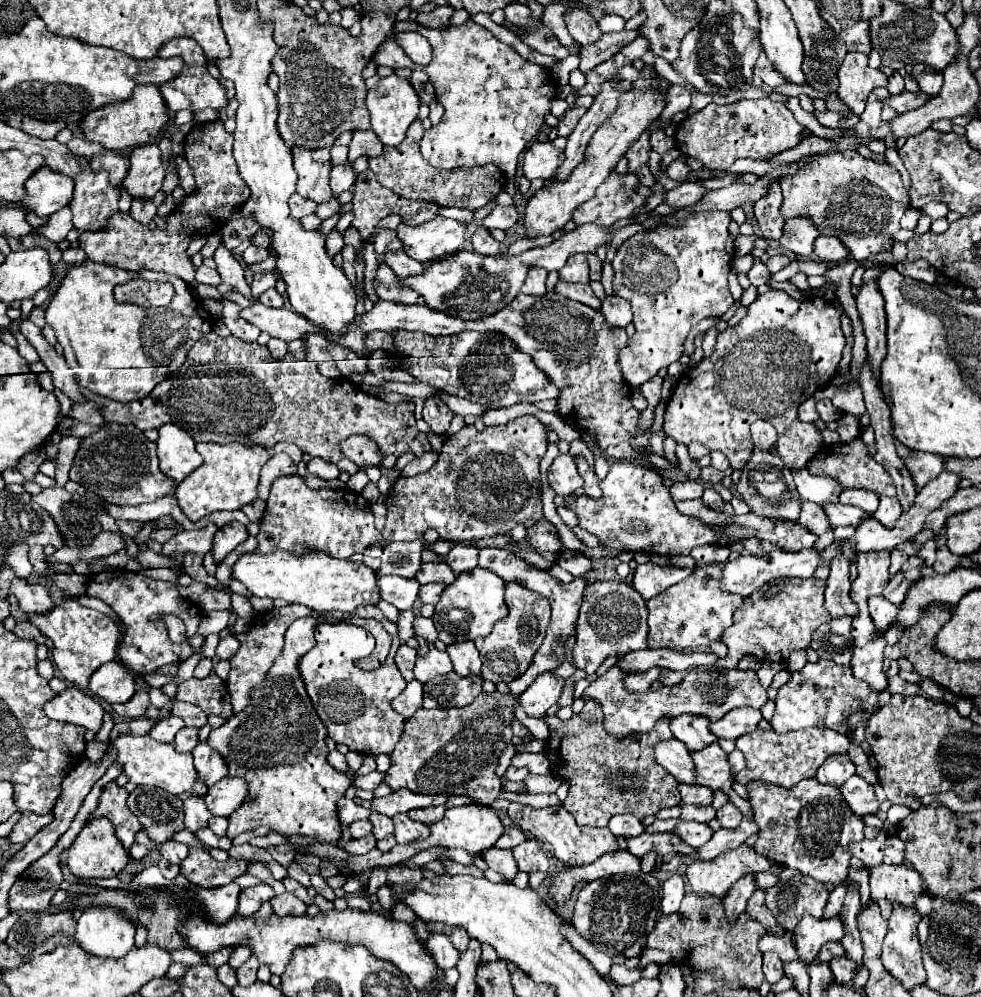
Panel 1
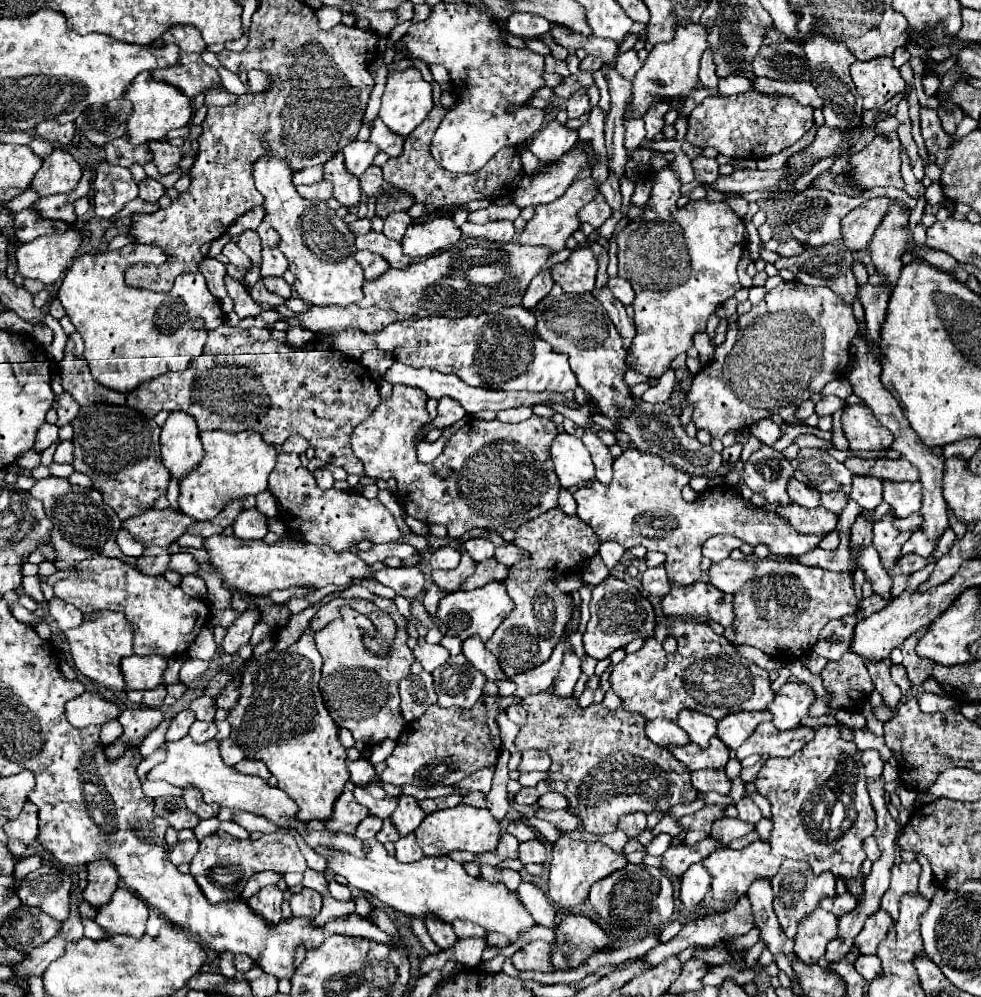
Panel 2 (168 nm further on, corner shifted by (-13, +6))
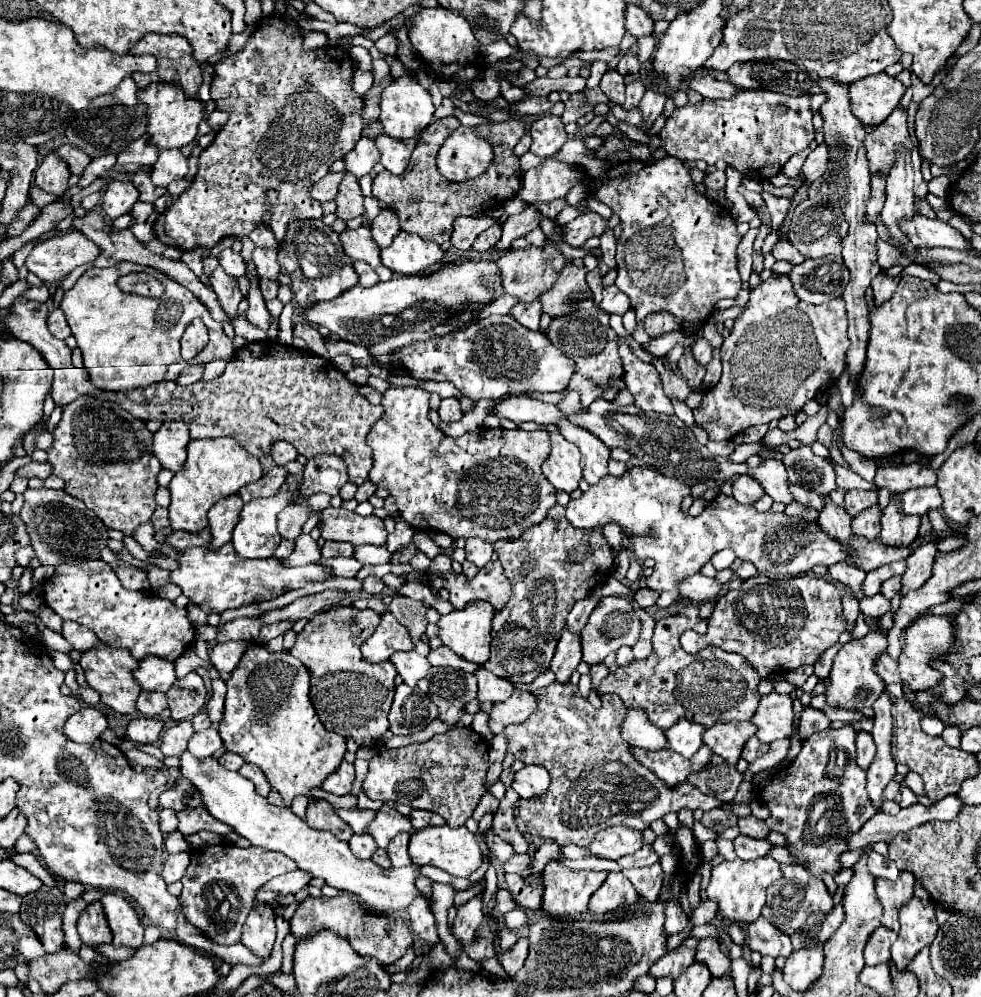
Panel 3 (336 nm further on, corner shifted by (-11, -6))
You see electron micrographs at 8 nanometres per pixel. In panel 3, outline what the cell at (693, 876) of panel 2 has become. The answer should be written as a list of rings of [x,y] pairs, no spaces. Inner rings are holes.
[[[705,900],[701,902],[701,906],[697,910],[693,910],[693,924],[699,926],[699,924],[709,924],[717,914],[717,902],[713,900]]]

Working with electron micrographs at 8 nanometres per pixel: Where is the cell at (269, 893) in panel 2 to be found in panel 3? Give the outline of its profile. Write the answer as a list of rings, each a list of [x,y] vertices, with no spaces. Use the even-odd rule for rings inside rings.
[[[257,904],[245,922],[241,944],[245,944],[255,956],[267,958],[275,942],[275,914],[267,904]]]

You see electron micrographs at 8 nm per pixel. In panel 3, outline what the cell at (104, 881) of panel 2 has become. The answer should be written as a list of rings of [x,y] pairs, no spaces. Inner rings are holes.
[[[99,902],[89,904],[85,912],[81,912],[77,922],[77,932],[81,942],[93,950],[97,950],[97,946],[101,944],[111,944],[111,932]]]

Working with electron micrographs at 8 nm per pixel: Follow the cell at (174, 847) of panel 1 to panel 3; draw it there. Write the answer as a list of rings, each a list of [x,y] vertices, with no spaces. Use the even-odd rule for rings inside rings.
[[[187,852],[167,856],[167,860],[163,862],[163,870],[161,870],[163,880],[167,884],[173,884],[173,882],[181,880],[183,874],[185,874],[185,870],[187,870],[187,864],[189,864],[189,854]]]

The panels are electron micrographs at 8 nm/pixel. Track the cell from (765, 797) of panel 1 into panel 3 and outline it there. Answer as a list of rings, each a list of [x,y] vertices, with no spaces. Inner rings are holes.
[[[843,726],[839,730],[827,728],[823,732],[811,734],[803,740],[803,748],[789,768],[779,770],[771,782],[761,790],[761,798],[771,810],[767,818],[767,826],[775,832],[783,832],[791,842],[789,852],[805,860],[805,868],[811,874],[837,874],[841,870],[839,856],[847,850],[845,836],[857,832],[875,812],[873,804],[869,804],[869,796],[865,792],[865,770],[855,762],[855,728]],[[829,796],[837,796],[839,814],[843,820],[843,838],[837,836],[817,836],[809,834],[809,812],[815,800],[823,800]]]

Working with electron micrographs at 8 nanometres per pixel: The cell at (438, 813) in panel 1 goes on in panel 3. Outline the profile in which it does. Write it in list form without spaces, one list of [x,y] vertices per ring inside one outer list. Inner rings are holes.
[[[411,810],[409,820],[411,820],[411,824],[413,824],[415,830],[427,828],[427,826],[443,826],[445,824],[445,820],[439,814],[425,812],[425,810]]]

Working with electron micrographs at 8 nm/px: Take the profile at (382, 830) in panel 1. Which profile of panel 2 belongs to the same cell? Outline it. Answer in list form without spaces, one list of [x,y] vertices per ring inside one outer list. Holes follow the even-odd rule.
[[[387,818],[385,820],[385,824],[383,824],[383,828],[381,828],[381,832],[375,836],[381,844],[385,844],[385,842],[395,842],[395,840],[399,840],[401,836],[395,832],[395,824],[391,824],[391,818]]]

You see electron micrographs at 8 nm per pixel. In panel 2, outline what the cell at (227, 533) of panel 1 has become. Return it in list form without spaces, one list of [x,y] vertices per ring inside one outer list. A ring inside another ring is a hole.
[[[249,508],[239,514],[233,528],[235,528],[237,538],[261,540],[267,534],[267,520],[265,520],[265,516],[259,514],[257,508]]]

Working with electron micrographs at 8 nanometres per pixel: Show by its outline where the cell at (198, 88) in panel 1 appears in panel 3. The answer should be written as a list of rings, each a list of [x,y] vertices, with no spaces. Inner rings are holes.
[[[145,34],[137,44],[135,48],[129,50],[131,54],[153,54],[157,58],[157,70],[153,74],[141,74],[141,72],[133,72],[133,80],[135,84],[143,90],[147,88],[153,80],[159,80],[159,82],[175,82],[179,84],[185,94],[189,98],[195,98],[195,94],[199,92],[199,86],[201,86],[201,68],[199,68],[199,62],[193,60],[193,50],[189,46],[189,42],[177,34]]]

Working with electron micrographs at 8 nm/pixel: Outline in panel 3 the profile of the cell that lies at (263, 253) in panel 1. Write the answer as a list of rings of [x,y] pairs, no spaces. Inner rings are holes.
[[[265,224],[257,226],[257,228],[249,234],[249,238],[253,240],[255,246],[261,246],[261,248],[277,248],[277,240],[275,240],[271,228],[265,226]]]

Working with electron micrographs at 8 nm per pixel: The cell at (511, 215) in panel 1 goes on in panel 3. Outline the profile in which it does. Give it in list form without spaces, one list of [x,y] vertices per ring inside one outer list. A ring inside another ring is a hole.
[[[473,216],[473,218],[457,218],[453,224],[453,234],[451,234],[451,244],[457,250],[469,250],[475,242],[475,238],[485,230],[495,226],[497,222],[493,218],[483,218],[483,216]]]

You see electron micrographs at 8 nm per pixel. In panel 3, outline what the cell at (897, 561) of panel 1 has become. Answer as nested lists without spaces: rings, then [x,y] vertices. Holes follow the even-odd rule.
[[[895,576],[895,578],[889,578],[889,580],[883,584],[881,594],[891,600],[891,598],[899,592],[899,588],[901,588],[901,576]]]

